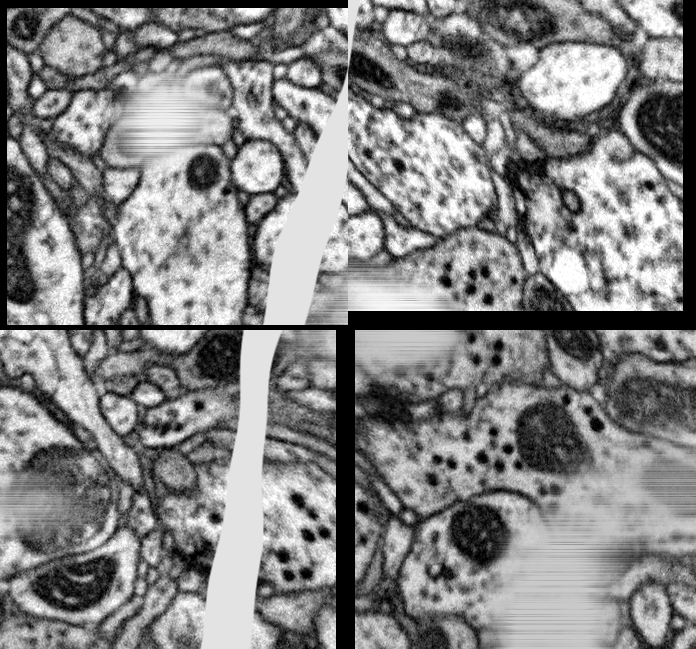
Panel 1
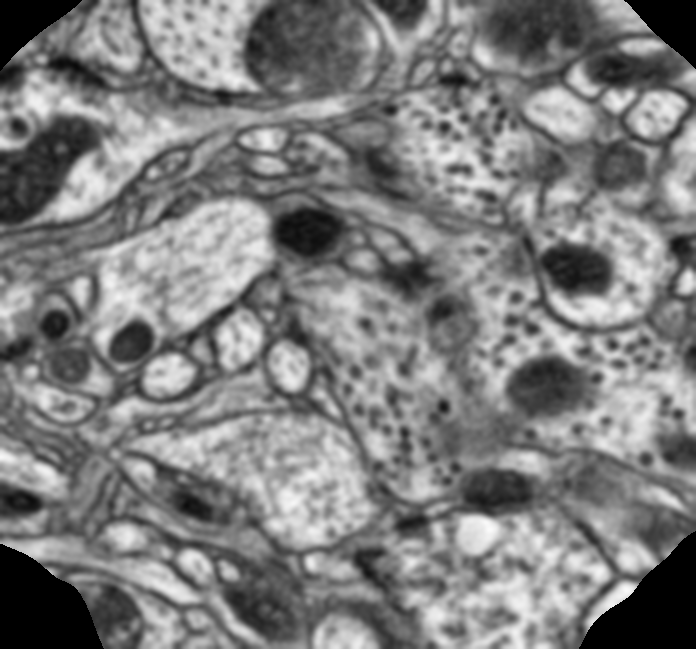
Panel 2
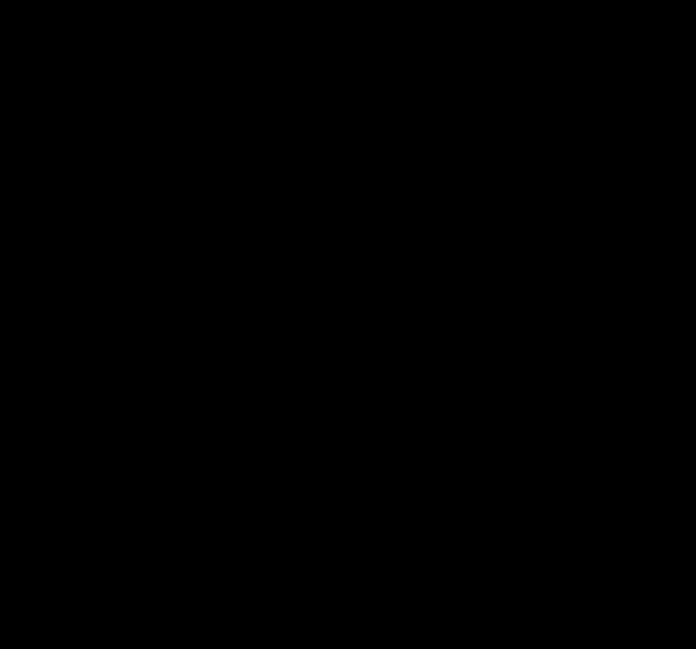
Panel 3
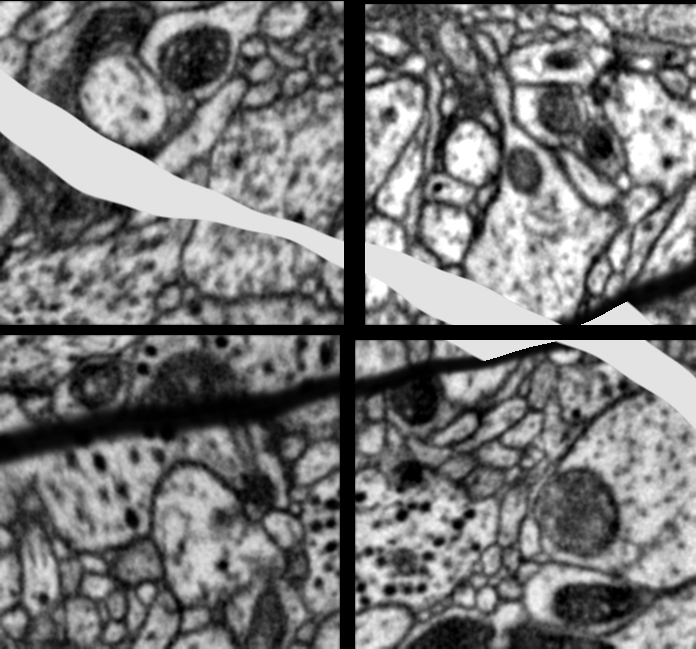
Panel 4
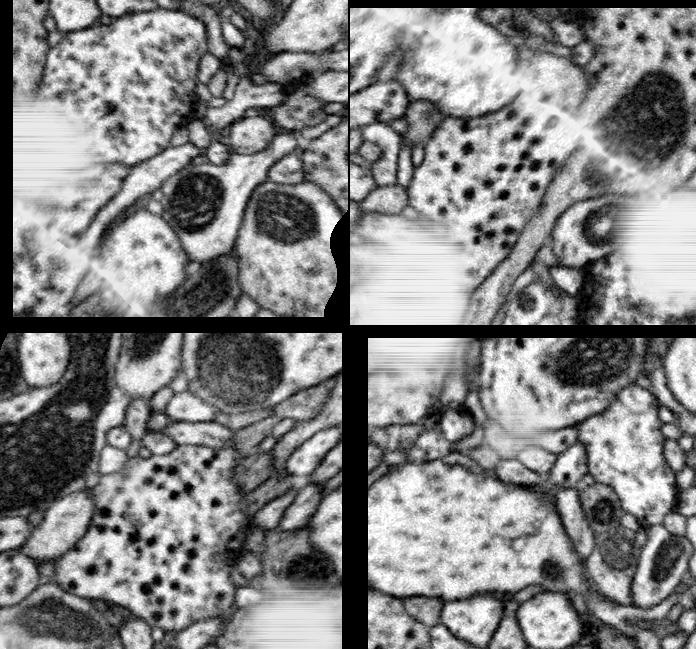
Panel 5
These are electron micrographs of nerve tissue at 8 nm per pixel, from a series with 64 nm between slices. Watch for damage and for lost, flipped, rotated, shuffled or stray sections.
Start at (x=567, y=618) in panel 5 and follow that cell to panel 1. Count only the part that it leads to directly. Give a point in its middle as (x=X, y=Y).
(x=256, y=167)

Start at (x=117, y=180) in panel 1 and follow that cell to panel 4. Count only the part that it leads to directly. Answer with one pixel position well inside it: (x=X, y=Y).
(x=594, y=188)

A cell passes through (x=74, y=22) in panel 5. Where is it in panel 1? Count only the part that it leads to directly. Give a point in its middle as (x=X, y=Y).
(x=362, y=235)

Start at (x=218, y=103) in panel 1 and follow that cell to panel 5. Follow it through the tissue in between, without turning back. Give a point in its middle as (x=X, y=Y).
(x=663, y=563)

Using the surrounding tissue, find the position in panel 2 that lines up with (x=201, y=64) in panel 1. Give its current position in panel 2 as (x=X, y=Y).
(x=38, y=415)

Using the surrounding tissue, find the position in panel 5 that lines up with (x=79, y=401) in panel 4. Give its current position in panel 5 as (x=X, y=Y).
(x=588, y=231)

